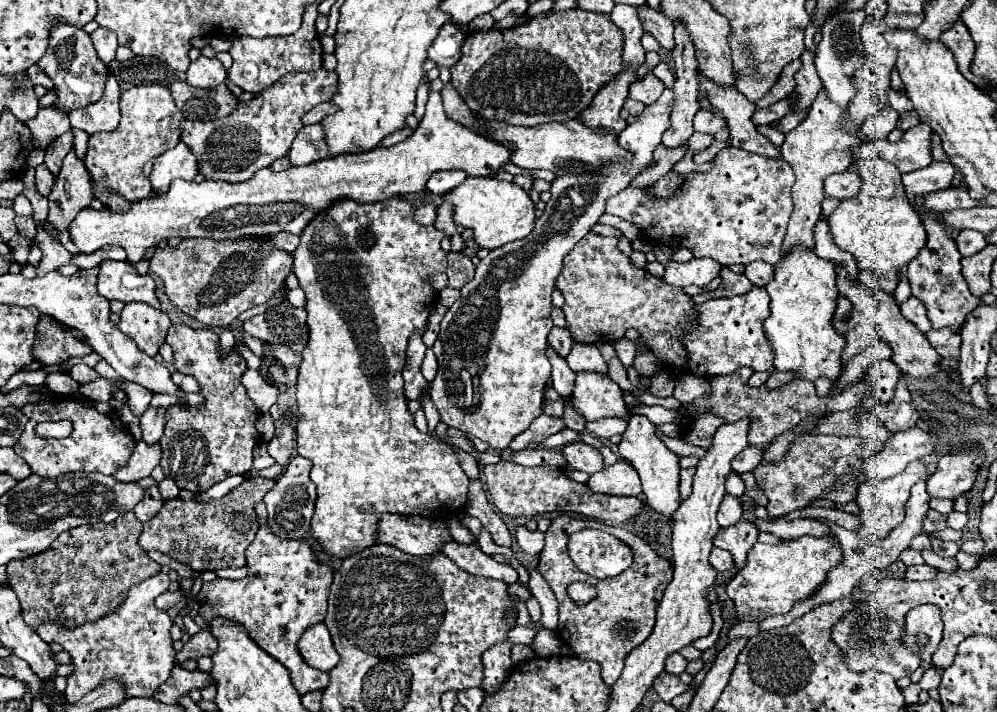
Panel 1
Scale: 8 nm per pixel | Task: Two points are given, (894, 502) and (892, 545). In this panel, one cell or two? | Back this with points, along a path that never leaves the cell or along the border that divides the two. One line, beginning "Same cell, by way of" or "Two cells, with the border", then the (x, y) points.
Two cells, with the border (857, 531), (859, 536), (865, 538), (874, 535), (879, 538), (887, 537), (904, 521), (905, 506), (911, 497), (912, 487), (917, 482), (926, 481)

